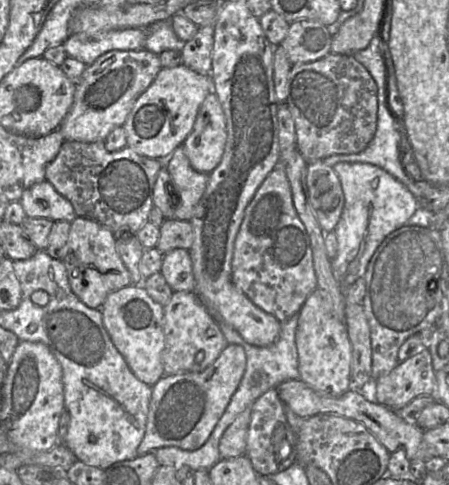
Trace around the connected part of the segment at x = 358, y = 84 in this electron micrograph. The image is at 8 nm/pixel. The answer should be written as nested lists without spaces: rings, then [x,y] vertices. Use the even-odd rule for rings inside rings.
[[[329,53],[312,62],[292,66],[288,80],[287,104],[295,122],[297,149],[307,164],[334,154],[362,152],[377,127],[377,85],[369,71],[353,55]]]

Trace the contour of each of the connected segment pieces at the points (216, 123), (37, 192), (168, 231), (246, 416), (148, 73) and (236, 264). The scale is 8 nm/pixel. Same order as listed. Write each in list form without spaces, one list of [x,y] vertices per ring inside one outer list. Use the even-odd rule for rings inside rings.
[[[211,92],[202,103],[194,127],[183,143],[191,166],[210,174],[222,159],[227,136],[224,111],[215,92]]]
[[[47,180],[33,185],[24,191],[19,201],[27,217],[46,218],[51,221],[65,221],[72,223],[77,217],[70,201],[59,194],[50,182]]]
[[[165,219],[159,233],[156,248],[162,254],[178,248],[189,250],[194,241],[193,227],[187,220]]]
[[[251,406],[242,411],[223,433],[219,441],[221,459],[245,454],[248,428],[251,420]]]
[[[113,50],[109,51],[94,63],[88,65],[82,78],[76,85],[73,105],[59,126],[65,141],[92,143],[105,141],[108,134],[118,126],[122,126],[132,110],[137,98],[151,85],[162,69],[159,55],[147,50]]]
[[[282,163],[275,166],[265,178],[245,209],[244,218],[235,239],[231,277],[236,288],[254,305],[273,315],[281,323],[298,314],[307,297],[317,289],[309,235],[294,206],[290,183]]]

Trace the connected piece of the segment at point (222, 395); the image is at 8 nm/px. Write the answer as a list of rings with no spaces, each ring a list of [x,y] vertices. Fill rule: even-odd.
[[[227,344],[219,357],[201,372],[164,375],[152,386],[146,433],[138,447],[138,456],[168,446],[188,451],[199,449],[211,435],[236,392],[245,366],[244,348],[238,344]]]

